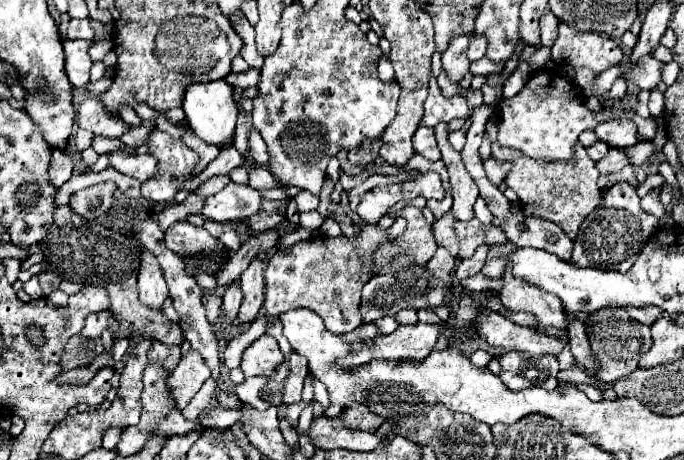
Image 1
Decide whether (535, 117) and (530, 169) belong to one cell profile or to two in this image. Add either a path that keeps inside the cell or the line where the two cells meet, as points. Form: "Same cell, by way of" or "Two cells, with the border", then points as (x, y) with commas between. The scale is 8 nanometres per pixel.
Two cells, with the border (497, 141), (501, 147), (515, 148), (526, 156), (530, 156), (530, 158), (549, 163), (571, 160), (574, 157), (576, 142), (579, 142)

